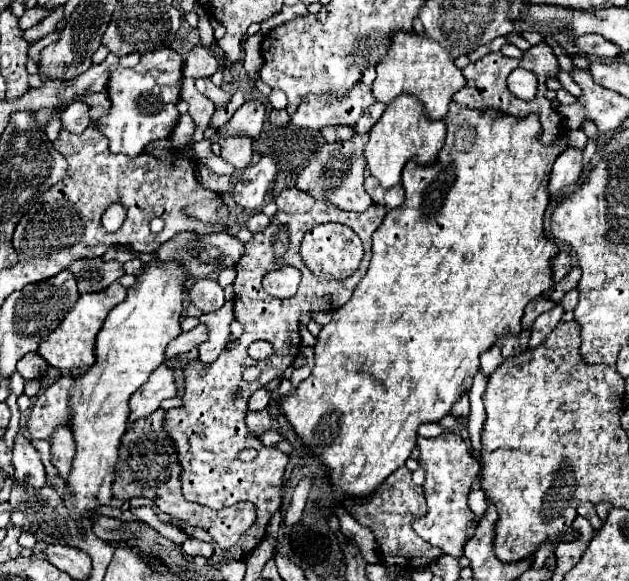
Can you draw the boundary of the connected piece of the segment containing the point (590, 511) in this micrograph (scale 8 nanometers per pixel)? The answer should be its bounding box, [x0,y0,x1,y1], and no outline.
[577,502,601,530]

